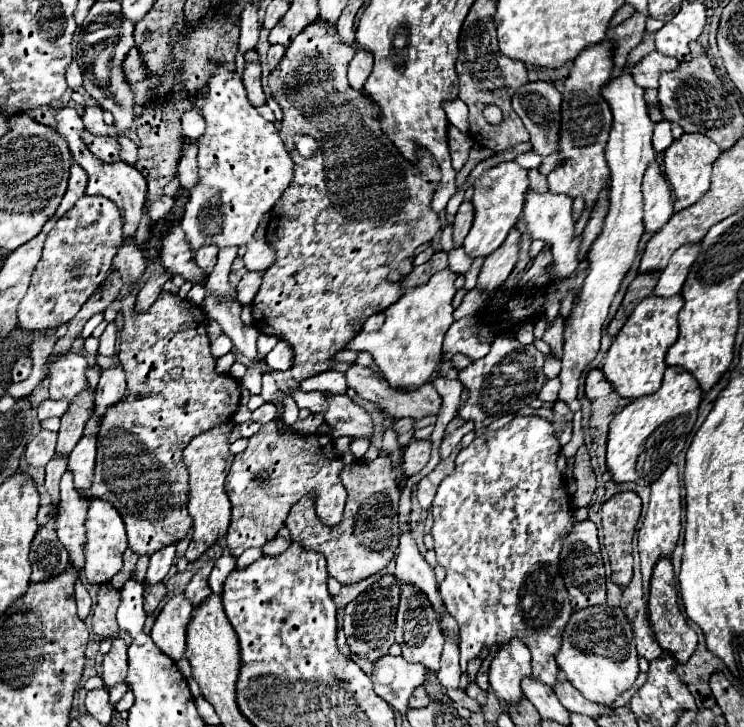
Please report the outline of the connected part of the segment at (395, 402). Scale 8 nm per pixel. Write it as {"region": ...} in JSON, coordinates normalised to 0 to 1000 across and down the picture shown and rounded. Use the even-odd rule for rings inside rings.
{"region":[[[481,501],[465,509],[465,523],[468,523],[468,534],[476,534],[489,550],[503,553],[511,564],[522,567],[522,572],[527,572],[532,578],[546,575],[546,572],[562,578],[562,575],[570,575],[575,569],[589,569],[591,556],[594,556],[591,542],[586,539],[586,534],[578,525],[570,528],[567,534],[562,534],[562,536],[554,536],[554,539],[532,536],[516,520],[511,520],[511,514],[505,514],[500,506],[489,506],[489,503],[481,503]]]}

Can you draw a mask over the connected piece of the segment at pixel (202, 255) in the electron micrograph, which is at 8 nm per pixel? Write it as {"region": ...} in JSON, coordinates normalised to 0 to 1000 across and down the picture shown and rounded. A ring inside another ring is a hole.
{"region":[[[277,336],[261,347],[261,358],[280,377],[280,374],[285,374],[285,369],[290,363],[290,349],[293,349],[293,338]]]}

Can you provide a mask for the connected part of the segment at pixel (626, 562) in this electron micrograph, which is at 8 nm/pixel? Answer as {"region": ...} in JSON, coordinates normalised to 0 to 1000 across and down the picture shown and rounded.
{"region":[[[836,677],[809,696],[812,754],[823,779],[823,801],[841,809],[849,798],[849,740],[863,704],[852,677]]]}

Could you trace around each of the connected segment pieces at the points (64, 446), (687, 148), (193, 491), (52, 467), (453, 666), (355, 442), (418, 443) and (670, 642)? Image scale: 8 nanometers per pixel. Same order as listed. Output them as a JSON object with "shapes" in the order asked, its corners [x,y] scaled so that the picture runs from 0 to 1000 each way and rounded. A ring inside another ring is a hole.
{"shapes":[[[[118,531],[94,553],[89,569],[83,572],[83,586],[78,591],[75,624],[97,622],[97,616],[113,600],[113,589],[124,572],[124,564],[126,564],[126,536]]],[[[919,184],[892,209],[892,237],[906,264],[906,289],[914,292],[930,281],[935,281],[954,259],[954,237],[960,220],[970,212],[965,198],[960,198],[952,187],[941,184]]],[[[315,578],[290,583],[282,591],[266,597],[247,619],[247,638],[255,649],[255,691],[253,702],[261,715],[261,740],[253,751],[253,773],[266,770],[290,743],[296,743],[309,724],[309,688],[301,674],[301,660],[309,646],[315,627],[309,624],[309,597],[315,591]]],[[[73,627],[73,633],[62,641],[62,674],[65,680],[73,685],[73,696],[78,696],[78,666],[81,666],[81,657],[83,652],[89,649],[89,641],[91,641],[91,627]]],[[[599,878],[594,897],[594,919],[589,924],[589,935],[599,946],[616,946],[618,938],[618,889],[613,878]]],[[[473,602],[473,611],[470,611],[470,622],[476,624],[476,630],[478,630],[478,633],[484,633],[484,630],[492,624],[495,613],[497,613],[495,602]]],[[[551,605],[551,611],[543,616],[543,635],[540,646],[546,655],[562,652],[578,633],[581,624],[581,608],[578,605]]],[[[887,770],[882,776],[879,790],[876,790],[876,803],[874,803],[874,825],[871,825],[871,845],[874,845],[874,861],[879,867],[879,878],[887,886],[890,894],[903,900],[911,913],[922,913],[925,905],[933,900],[938,878],[935,869],[925,861],[919,847],[914,845],[911,836],[911,820],[909,820],[909,803],[906,803],[906,787],[903,787],[903,773],[901,770]]]]}

